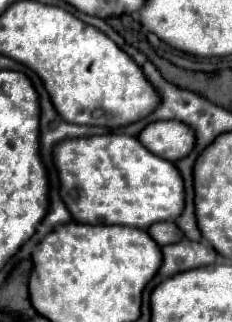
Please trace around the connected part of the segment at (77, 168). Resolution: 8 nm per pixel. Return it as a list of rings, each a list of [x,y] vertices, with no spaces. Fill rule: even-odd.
[[[90,135],[54,145],[52,159],[60,179],[60,197],[78,223],[130,225],[148,229],[158,221],[174,221],[184,207],[184,187],[174,163],[150,153],[130,135]]]

